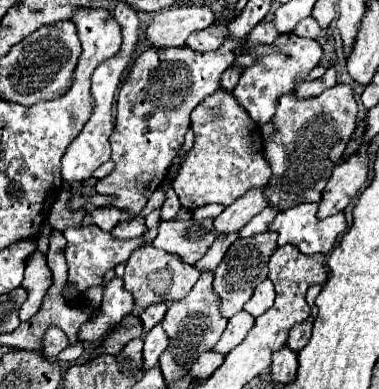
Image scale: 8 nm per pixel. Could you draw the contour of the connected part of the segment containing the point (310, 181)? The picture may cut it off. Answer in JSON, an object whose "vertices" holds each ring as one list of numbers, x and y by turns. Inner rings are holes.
{"vertices":[[334,85,322,95,304,101,298,101,294,93,278,99,272,119,276,133,264,147,264,157,272,167,272,179,266,187,266,197,272,207,284,211,298,203,320,201,332,169,342,159,356,129,356,115,358,105,350,85]]}

